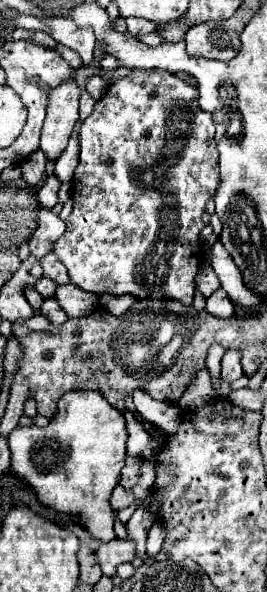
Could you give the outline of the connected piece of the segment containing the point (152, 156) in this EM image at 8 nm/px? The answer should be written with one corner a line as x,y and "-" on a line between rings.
134,69
132,75
114,81
108,91
104,93
104,97
100,101
96,101
94,111
90,113
90,117
82,123
80,127
80,163
74,171
74,179
72,179
72,213
66,219
66,231
60,237
60,241
56,241
54,245
54,253
56,257
64,263
64,267
68,269
68,277
70,283
80,287
82,291
90,291
96,295
132,295
136,299
174,299
180,301
184,305
192,305
194,299
194,277
198,273
200,267
200,243
198,243
198,235
204,229
202,223
202,215
206,209
206,201
210,197
216,195
218,185
220,185
220,169
218,169
218,149
216,149
216,139
214,139
214,121
212,115
202,111
198,101
198,89
192,85
186,85
182,79
178,79
176,75
168,73
168,71
158,71
158,69

